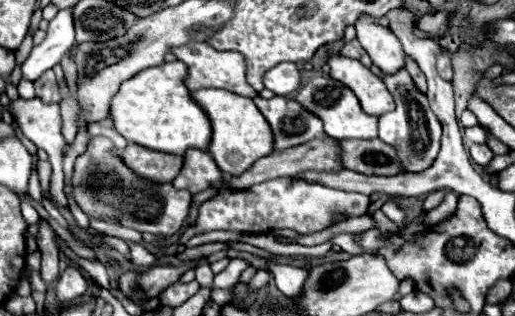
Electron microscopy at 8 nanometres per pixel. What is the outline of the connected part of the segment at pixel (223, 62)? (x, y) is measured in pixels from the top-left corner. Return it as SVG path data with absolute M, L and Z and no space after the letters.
M198 43L198 45L186 45L182 49L172 49L172 53L188 65L188 77L186 77L186 87L190 91L198 89L208 89L208 87L218 87L226 89L244 97L258 97L258 91L252 89L252 85L246 81L246 59L238 51L218 51L208 43Z

